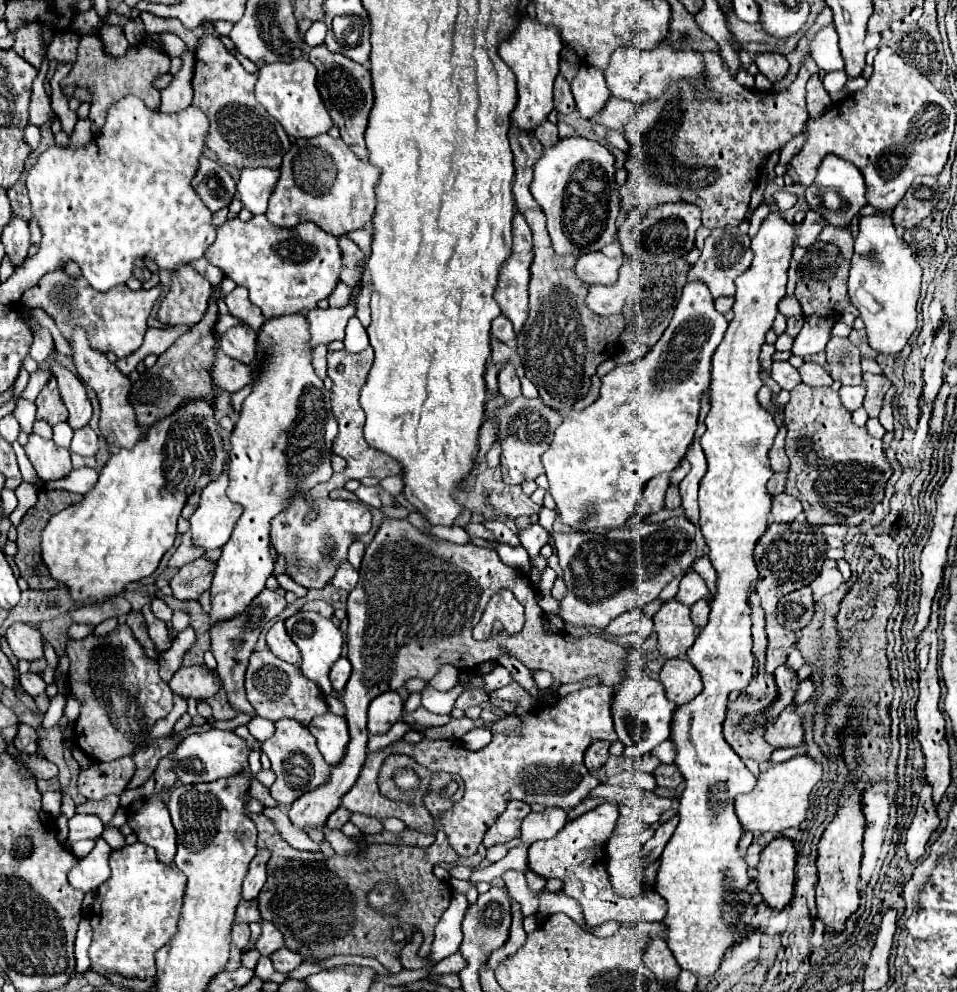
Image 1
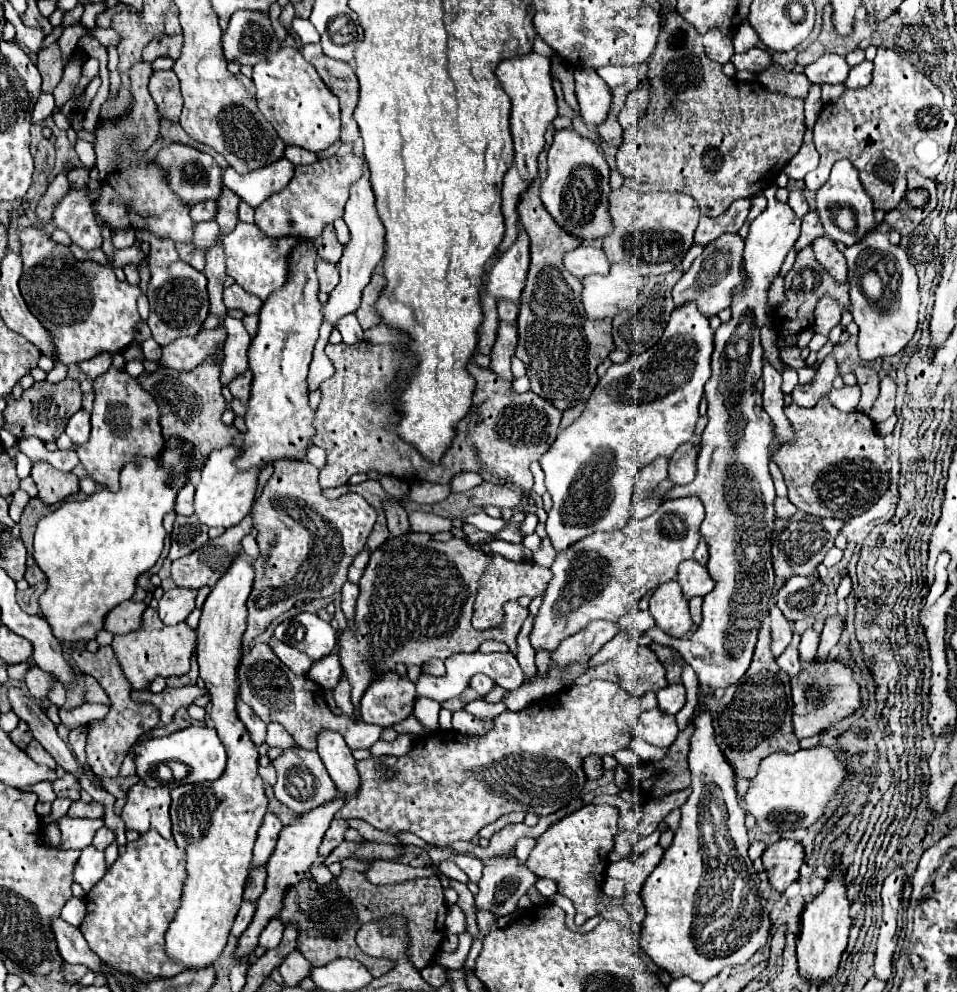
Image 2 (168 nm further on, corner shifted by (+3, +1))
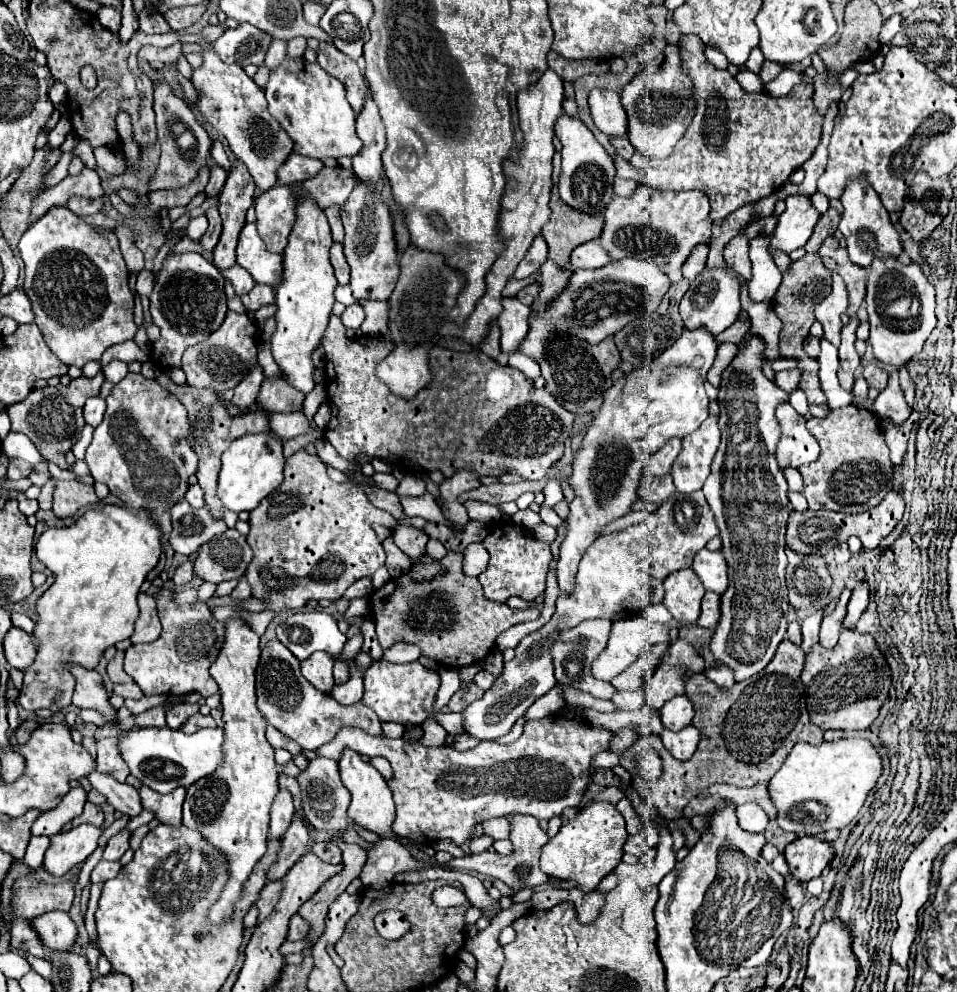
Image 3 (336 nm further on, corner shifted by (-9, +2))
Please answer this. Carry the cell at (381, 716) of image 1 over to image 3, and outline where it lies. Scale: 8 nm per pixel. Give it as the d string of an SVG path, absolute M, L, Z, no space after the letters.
M377 660L365 672L365 694L361 702L371 706L381 722L421 724L431 714L439 684L439 674L435 670L427 670L419 662L393 664L387 660Z

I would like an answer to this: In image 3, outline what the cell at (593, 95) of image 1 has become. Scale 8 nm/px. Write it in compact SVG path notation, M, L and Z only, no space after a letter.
M593 90L589 108L595 126L609 138L627 134L627 114L619 102L619 94L611 90Z

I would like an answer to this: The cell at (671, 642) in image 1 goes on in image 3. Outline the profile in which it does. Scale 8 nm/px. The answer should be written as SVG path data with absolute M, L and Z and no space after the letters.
M691 568L673 572L665 578L663 606L679 624L695 624L701 614L701 598L705 594L703 584Z

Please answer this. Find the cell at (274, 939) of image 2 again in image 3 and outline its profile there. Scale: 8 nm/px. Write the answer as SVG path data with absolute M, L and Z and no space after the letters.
M295 914L295 916L291 918L291 922L289 922L289 934L287 934L287 940L289 940L289 942L303 940L303 938L307 936L307 930L309 930L307 922L305 922L299 914Z

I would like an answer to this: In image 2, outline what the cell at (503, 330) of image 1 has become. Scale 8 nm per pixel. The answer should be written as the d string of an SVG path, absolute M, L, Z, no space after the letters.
M501 299L497 303L497 309L499 309L499 319L501 321L507 321L507 323L515 323L517 321L517 313L519 313L517 303L507 301L507 299Z

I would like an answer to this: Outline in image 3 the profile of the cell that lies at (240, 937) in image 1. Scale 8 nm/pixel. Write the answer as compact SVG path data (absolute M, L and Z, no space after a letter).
M267 882L259 894L257 900L257 908L259 908L259 922L263 922L275 908L277 900L279 900L279 892L281 892L281 882Z

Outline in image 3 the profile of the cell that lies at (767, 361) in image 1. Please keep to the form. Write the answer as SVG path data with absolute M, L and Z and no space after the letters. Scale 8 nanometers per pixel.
M789 402L777 406L777 420L781 424L781 440L777 446L777 462L781 468L799 468L813 462L819 454L817 440L805 428L805 418L793 410Z

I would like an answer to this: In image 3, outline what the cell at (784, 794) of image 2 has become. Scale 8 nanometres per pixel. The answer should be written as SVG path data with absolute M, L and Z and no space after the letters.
M843 738L819 746L797 744L783 766L771 776L767 790L777 808L777 822L785 832L815 836L825 830L841 830L861 810L869 790L881 776L881 758L869 740Z

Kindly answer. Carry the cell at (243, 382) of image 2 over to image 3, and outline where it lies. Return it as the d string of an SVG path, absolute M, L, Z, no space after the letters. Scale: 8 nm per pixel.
M279 376L265 378L257 394L257 404L269 412L299 410L301 402L303 402L303 394L281 382Z

